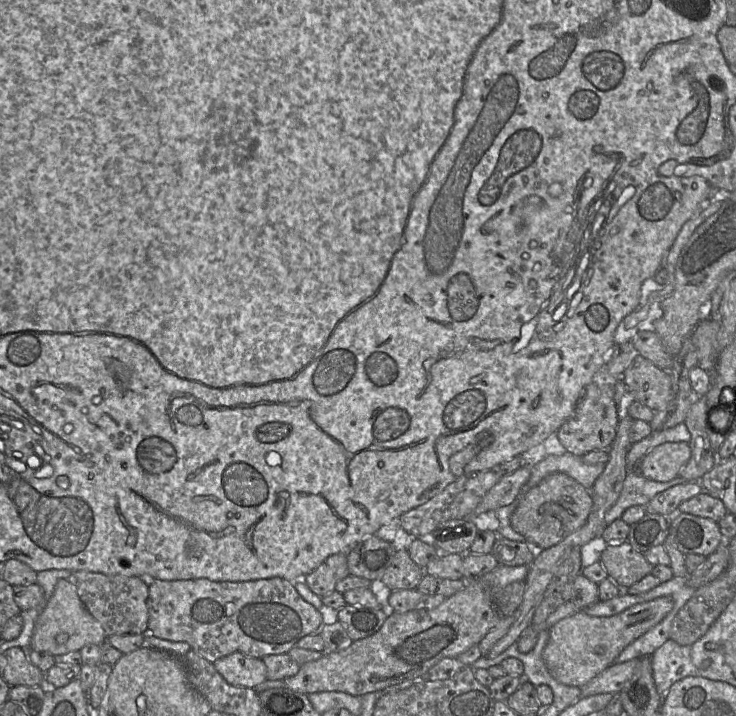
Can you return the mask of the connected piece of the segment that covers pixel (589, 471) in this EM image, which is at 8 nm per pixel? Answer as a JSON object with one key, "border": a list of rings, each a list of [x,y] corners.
{"border":[[[568,451],[562,455],[548,455],[532,466],[530,478],[524,486],[523,492],[538,485],[545,477],[556,472],[567,474],[585,489],[590,490],[604,467],[604,464],[587,464],[581,457]]]}

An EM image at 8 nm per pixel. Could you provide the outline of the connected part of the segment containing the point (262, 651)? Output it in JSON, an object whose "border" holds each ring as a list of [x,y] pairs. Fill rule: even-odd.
{"border":[[[279,577],[242,582],[207,578],[150,580],[147,606],[149,634],[168,641],[186,642],[211,663],[234,652],[255,658],[286,654],[301,638],[317,633],[324,624],[320,612],[301,597],[290,581]]]}

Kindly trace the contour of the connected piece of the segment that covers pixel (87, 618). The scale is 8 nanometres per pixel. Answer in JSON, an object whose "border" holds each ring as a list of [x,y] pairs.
{"border":[[[67,579],[59,580],[52,596],[36,620],[30,648],[59,656],[79,652],[86,645],[101,646],[105,641],[107,641],[107,635],[103,627],[86,609],[76,587]]]}

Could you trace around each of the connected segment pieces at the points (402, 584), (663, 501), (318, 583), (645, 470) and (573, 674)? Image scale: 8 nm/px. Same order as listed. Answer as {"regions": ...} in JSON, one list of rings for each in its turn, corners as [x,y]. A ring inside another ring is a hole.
{"regions":[[[[401,549],[396,551],[380,580],[392,591],[416,589],[424,574],[424,569],[410,558],[407,550]]],[[[687,482],[675,485],[656,494],[644,507],[647,514],[661,514],[672,517],[678,512],[678,507],[684,501],[705,492],[699,482]]],[[[340,552],[329,556],[315,570],[307,574],[303,581],[309,589],[319,597],[335,591],[338,581],[349,574],[347,566],[347,552]]],[[[667,442],[647,453],[639,463],[639,473],[647,479],[668,482],[679,476],[691,457],[686,442]]],[[[659,597],[611,617],[593,617],[579,611],[549,628],[549,639],[542,652],[543,660],[558,682],[582,687],[612,665],[629,644],[658,624],[672,607],[670,597]]]]}

